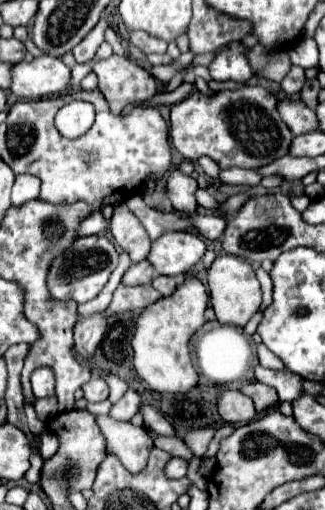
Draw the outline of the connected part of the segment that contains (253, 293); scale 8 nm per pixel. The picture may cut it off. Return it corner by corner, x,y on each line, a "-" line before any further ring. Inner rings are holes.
219,254
213,260
211,268
207,270
207,284
209,284
211,306
213,306
215,316
221,324
243,328
251,320
251,316
257,312
257,308
261,306
259,280
257,280
251,264
245,262
243,258
237,258
231,254

